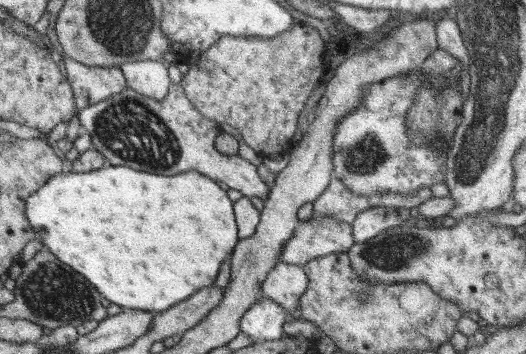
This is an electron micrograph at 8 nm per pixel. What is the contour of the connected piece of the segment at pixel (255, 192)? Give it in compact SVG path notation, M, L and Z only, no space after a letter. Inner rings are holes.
M173 83L161 100L126 87L105 101L81 109L78 118L82 130L92 137L93 149L105 157L108 165L166 176L198 171L248 198L266 200L270 194L271 189L257 174L256 164L239 155L225 155L216 147L216 137L221 133L219 123L209 119L192 103L180 83Z

